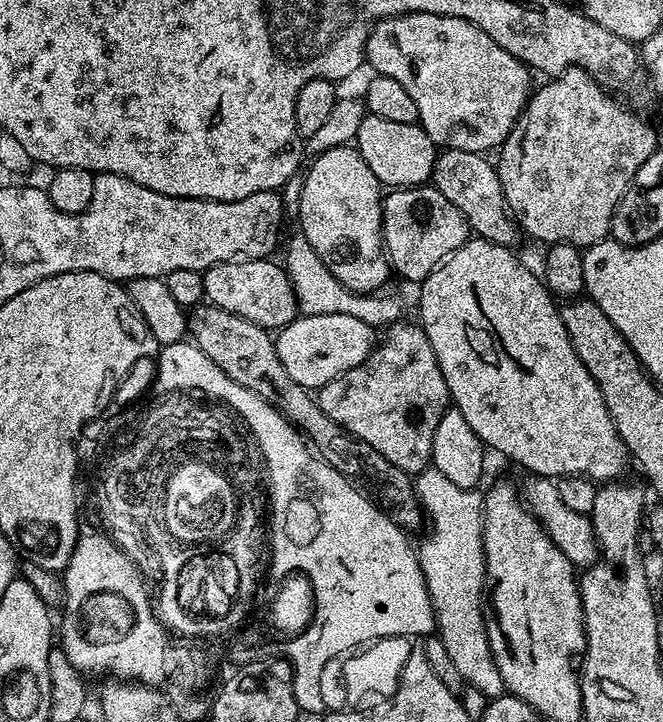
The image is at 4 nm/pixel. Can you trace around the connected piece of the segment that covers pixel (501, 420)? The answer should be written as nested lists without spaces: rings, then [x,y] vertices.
[[[469,238],[419,285],[418,323],[434,350],[434,358],[438,358],[451,403],[470,422],[485,449],[501,452],[506,459],[521,464],[525,473],[615,481],[619,477],[616,475],[630,464],[630,457],[610,418],[610,410],[606,410],[602,390],[598,390],[578,354],[574,354],[557,301],[545,288],[543,279],[537,273],[535,276],[512,251],[503,244]]]

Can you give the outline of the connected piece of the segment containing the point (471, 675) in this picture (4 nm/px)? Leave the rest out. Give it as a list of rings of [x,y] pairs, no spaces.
[[[431,466],[415,477],[416,493],[424,515],[432,520],[432,529],[428,537],[418,544],[418,555],[422,574],[426,578],[428,593],[432,599],[432,611],[438,617],[438,635],[446,645],[450,659],[458,674],[462,674],[465,685],[474,690],[482,690],[489,698],[505,695],[506,689],[502,682],[502,674],[498,674],[496,663],[492,657],[492,640],[488,636],[488,628],[484,625],[486,616],[486,577],[484,575],[484,498],[477,489],[454,486],[446,474]]]

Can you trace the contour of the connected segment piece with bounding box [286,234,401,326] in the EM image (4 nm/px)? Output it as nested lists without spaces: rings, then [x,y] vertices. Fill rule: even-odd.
[[[296,234],[288,244],[286,271],[294,286],[296,307],[303,315],[313,316],[319,312],[351,312],[362,314],[364,321],[373,326],[387,326],[401,319],[400,304],[394,297],[384,296],[385,294],[351,292],[346,286],[342,286],[342,282],[338,282],[338,278],[334,278],[334,274],[326,270],[322,258],[314,254],[310,242],[306,242],[303,234]]]

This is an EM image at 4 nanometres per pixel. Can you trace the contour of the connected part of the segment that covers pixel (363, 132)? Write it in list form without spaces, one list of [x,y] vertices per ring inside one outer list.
[[[367,114],[358,127],[354,147],[366,162],[366,166],[374,170],[374,178],[378,178],[381,185],[388,190],[427,185],[432,179],[438,155],[436,144],[419,123],[390,122],[386,118]]]

